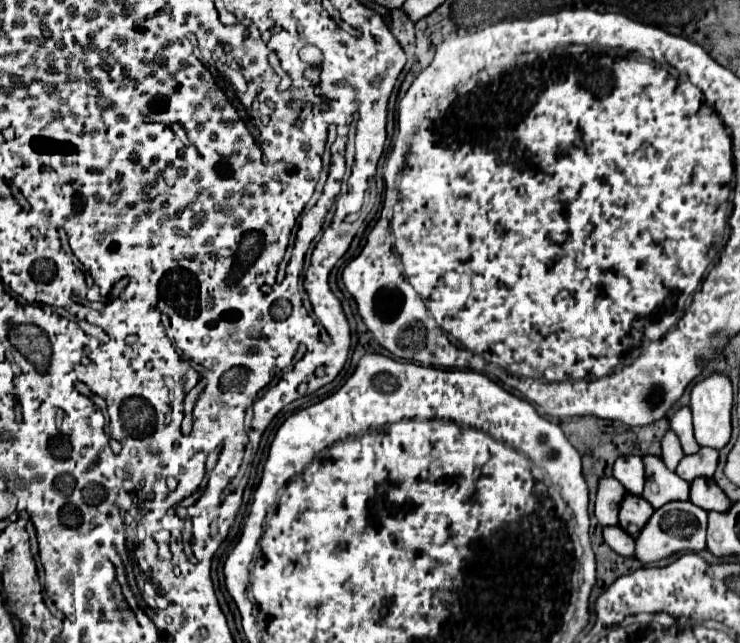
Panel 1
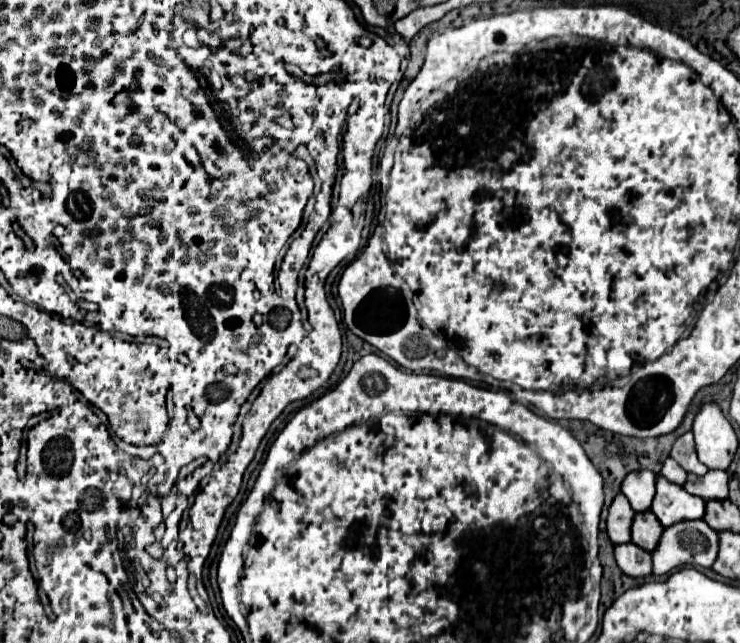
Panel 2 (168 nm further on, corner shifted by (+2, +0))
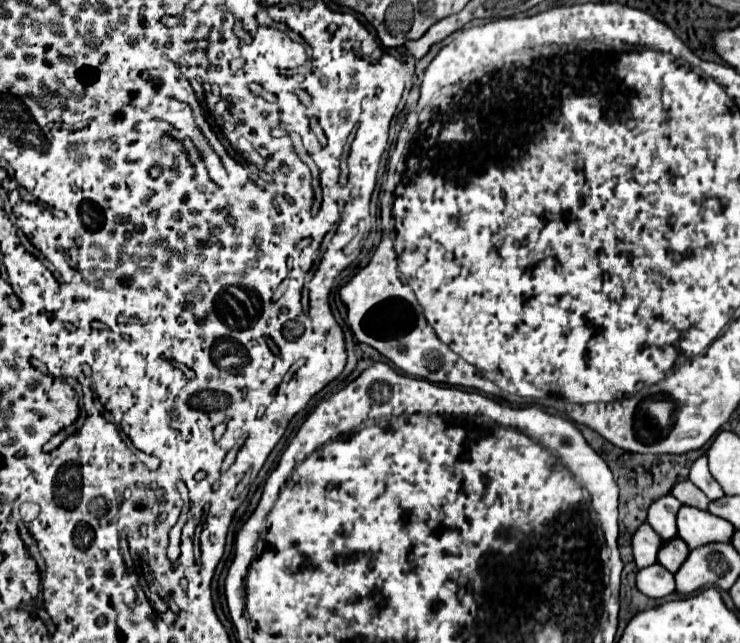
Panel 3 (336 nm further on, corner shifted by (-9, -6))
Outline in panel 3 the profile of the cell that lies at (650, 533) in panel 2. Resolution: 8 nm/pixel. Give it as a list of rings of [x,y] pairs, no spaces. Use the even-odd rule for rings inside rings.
[[[671,539],[671,543],[663,543],[663,547],[659,549],[659,559],[657,561],[667,571],[675,573],[685,563],[687,555],[689,555],[689,547],[681,539]]]

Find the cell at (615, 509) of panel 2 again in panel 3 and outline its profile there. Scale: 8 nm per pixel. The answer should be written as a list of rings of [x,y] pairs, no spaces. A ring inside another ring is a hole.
[[[643,523],[633,535],[633,555],[637,567],[649,567],[657,563],[657,551],[661,549],[661,539],[651,531],[651,525]]]

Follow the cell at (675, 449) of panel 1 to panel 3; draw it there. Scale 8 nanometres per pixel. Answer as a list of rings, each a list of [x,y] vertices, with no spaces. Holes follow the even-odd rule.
[[[681,481],[673,487],[671,491],[673,497],[677,497],[681,501],[681,505],[689,505],[689,507],[697,507],[701,511],[707,511],[709,507],[709,499],[705,495],[701,495],[701,491],[691,483],[691,481]]]

